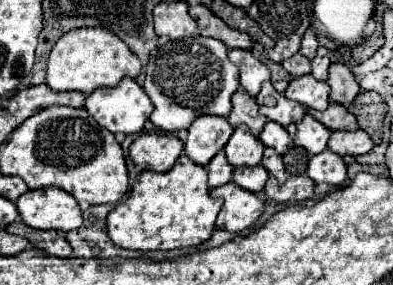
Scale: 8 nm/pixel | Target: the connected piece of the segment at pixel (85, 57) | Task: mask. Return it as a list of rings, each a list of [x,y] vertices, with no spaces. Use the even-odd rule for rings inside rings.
[[[100,27],[74,29],[54,43],[46,67],[46,85],[54,91],[82,91],[90,95],[98,87],[118,85],[122,77],[138,77],[140,69],[138,57],[114,33]]]

